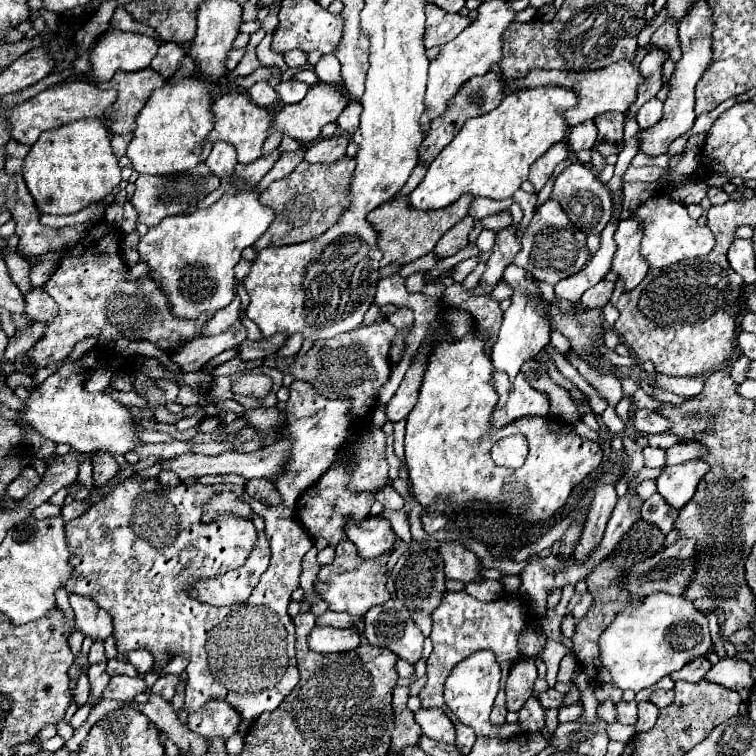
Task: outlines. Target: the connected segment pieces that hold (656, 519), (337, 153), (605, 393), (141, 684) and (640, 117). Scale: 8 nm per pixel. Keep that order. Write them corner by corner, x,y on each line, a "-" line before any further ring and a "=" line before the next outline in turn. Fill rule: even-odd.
652,494
648,500
644,500
640,512
642,512
642,520
652,522
652,526
658,526
664,534
672,530
674,518
678,516
678,510
672,510
672,506
668,506
668,502
660,494
=
332,136
332,138
320,138
306,150
306,162
334,162
346,154
348,138
344,136
=
566,354
566,358
570,360
572,366
576,366
576,370
600,392
602,398
606,398
606,402
610,406
616,406
622,398
622,388
620,388
620,380
614,376
600,376
586,360
582,360
576,354
=
112,676
110,678
110,684
108,688
104,690
104,698
112,698
112,700
132,700
136,694
140,692
146,692
148,686
146,682
136,676
136,678
130,678
130,676
=
652,98
650,102
646,102
640,112
636,114
636,120
640,124
642,130
648,130
648,126
654,126
660,120
660,114
664,110
664,104
658,98

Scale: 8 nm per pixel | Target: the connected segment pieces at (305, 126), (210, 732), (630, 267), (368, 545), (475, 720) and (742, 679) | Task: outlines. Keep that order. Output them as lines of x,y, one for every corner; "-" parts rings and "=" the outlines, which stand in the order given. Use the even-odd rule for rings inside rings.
318,82
318,84
314,84
314,86
310,88
308,96
306,96
302,102
282,106
282,108
274,114
274,118
272,118
272,122
270,122
270,134
272,134
272,132
282,132
282,134
288,134
292,140
308,146
308,144
312,144
312,142
320,136
320,130
322,130
324,124
336,122
336,118
338,118
340,112
346,108
346,104
348,104
348,96
346,96
346,94
338,92
338,90
336,90
334,86
330,86
330,84
=
212,700
200,712
188,716
188,728
206,740
226,740
238,732
238,724
240,714
222,700
=
636,218
620,220
614,234
616,254
612,260
612,272
616,272
618,280
624,282
624,290
634,290
648,272
648,264
640,256
640,240
642,224
=
366,516
360,522
354,518
346,518
344,532
348,540
356,544
358,556
362,558
374,558
394,548
392,526
382,516
=
478,650
464,658
460,664
454,666
452,674
444,682
444,702
446,706
456,714
456,718
468,726
474,728
478,736
490,736
490,738
512,738
520,732
520,728
514,724
504,724
500,728
490,724
490,714
494,700
500,688
500,666
492,652
=
722,658
718,664
714,664
704,680
722,684
730,690
740,690
740,688
750,688
754,684
750,676
750,664
742,658

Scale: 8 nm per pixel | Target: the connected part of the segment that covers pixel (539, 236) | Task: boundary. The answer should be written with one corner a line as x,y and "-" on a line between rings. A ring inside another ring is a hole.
548,200
534,212
532,222
522,236
522,250
520,254
516,254
514,264
524,268
536,280
544,280
554,286
558,280
568,278
578,270
582,270
588,258
590,252
586,248
586,234
568,220
568,216
564,214
558,202

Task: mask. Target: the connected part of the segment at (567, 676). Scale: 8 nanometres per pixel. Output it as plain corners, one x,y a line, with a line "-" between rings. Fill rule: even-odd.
566,655
560,662
557,681
574,685
572,680
573,673
578,667
578,661
574,655

